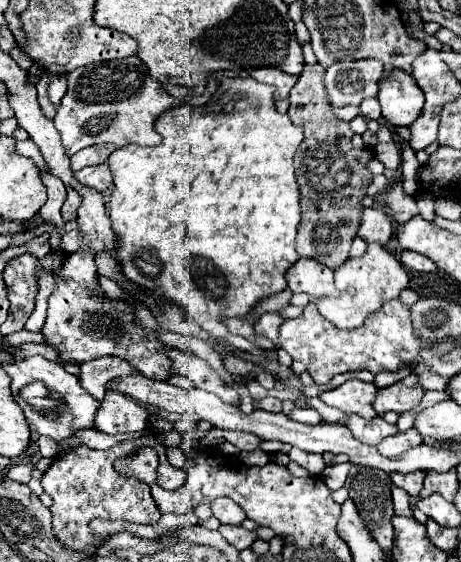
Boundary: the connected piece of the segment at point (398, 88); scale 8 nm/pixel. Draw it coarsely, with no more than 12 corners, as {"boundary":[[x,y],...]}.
{"boundary":[[413,76],[381,78],[377,100],[387,122],[411,126],[425,96]]}

